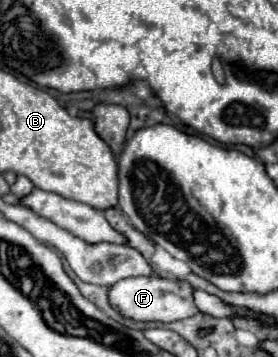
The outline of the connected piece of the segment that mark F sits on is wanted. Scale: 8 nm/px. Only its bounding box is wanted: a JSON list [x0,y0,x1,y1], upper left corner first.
[109,274,199,322]

